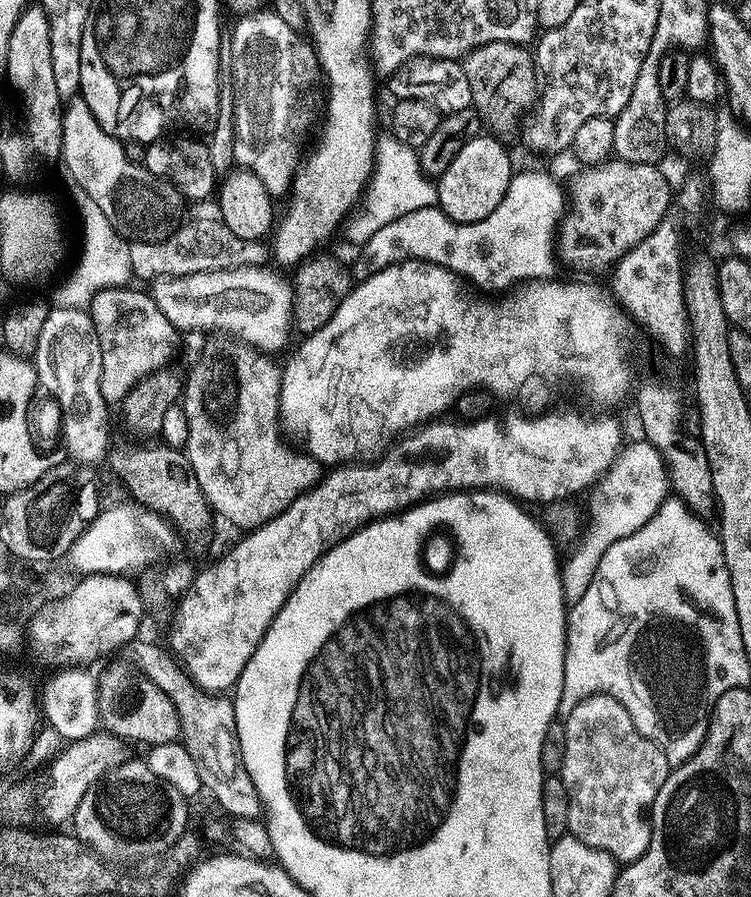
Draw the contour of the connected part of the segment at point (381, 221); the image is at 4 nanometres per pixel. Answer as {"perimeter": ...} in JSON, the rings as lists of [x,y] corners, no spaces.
{"perimeter":[[[395,138],[387,139],[381,139],[377,145],[374,171],[366,189],[366,199],[362,204],[364,210],[352,224],[350,222],[347,225],[348,236],[356,246],[365,244],[373,234],[382,230],[382,226],[402,218],[404,214],[431,208],[437,203],[436,184],[420,169],[417,149],[406,146]]]}

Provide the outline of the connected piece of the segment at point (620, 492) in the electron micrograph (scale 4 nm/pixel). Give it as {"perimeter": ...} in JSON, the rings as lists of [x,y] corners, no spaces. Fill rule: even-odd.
{"perimeter":[[[637,438],[633,444],[627,443],[608,471],[591,489],[587,497],[585,532],[571,549],[572,557],[568,561],[565,559],[560,569],[564,599],[569,605],[576,604],[578,598],[582,598],[586,590],[590,590],[590,582],[594,582],[594,574],[598,570],[598,562],[602,562],[602,554],[606,554],[606,550],[610,550],[614,542],[646,526],[646,522],[654,518],[662,502],[669,499],[669,496],[668,467],[664,464],[662,454],[643,438]]]}

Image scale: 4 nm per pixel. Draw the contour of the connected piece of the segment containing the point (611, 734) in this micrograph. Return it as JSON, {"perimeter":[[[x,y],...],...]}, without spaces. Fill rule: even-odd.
{"perimeter":[[[591,696],[563,721],[566,758],[558,773],[570,794],[568,831],[586,846],[606,850],[618,862],[636,860],[650,846],[649,809],[666,782],[670,765],[666,754],[634,726],[630,714],[609,696]]]}

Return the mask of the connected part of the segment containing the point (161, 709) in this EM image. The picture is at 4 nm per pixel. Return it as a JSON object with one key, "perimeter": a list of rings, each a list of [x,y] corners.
{"perimeter":[[[108,672],[99,677],[97,704],[99,727],[106,732],[112,732],[129,745],[144,744],[174,744],[180,740],[180,723],[174,710],[174,702],[139,674],[127,676],[124,672]]]}

